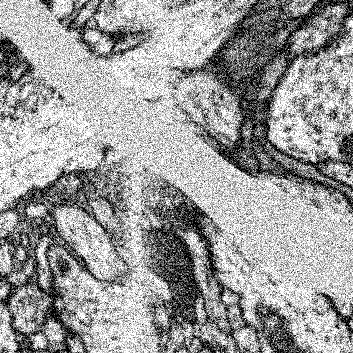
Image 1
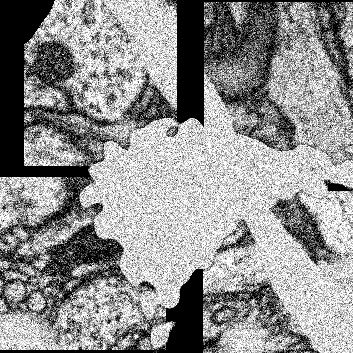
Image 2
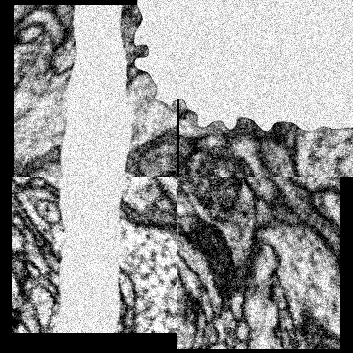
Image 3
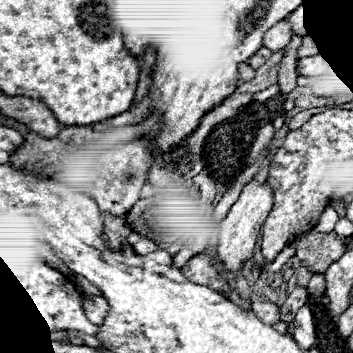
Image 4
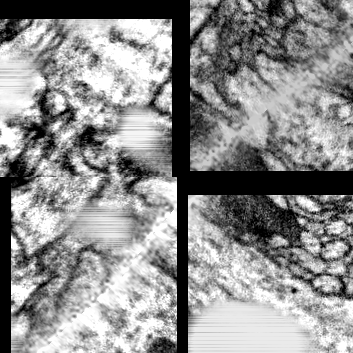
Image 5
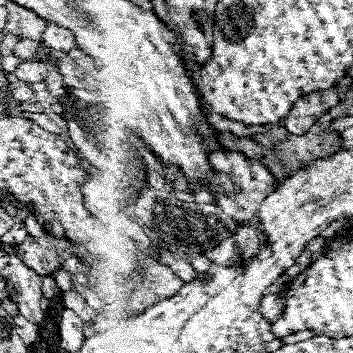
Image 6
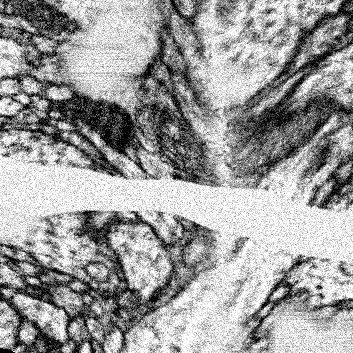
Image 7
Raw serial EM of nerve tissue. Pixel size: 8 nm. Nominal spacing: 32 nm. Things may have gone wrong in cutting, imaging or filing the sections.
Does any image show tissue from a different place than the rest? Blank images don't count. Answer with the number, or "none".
none

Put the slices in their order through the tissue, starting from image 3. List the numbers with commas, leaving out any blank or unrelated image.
3, 7, 2, 1, 4, 6, 5

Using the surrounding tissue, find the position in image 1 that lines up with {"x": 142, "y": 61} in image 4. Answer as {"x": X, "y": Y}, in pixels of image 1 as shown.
{"x": 310, "y": 166}

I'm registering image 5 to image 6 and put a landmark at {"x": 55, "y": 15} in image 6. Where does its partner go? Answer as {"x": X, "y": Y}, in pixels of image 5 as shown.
{"x": 340, "y": 304}

